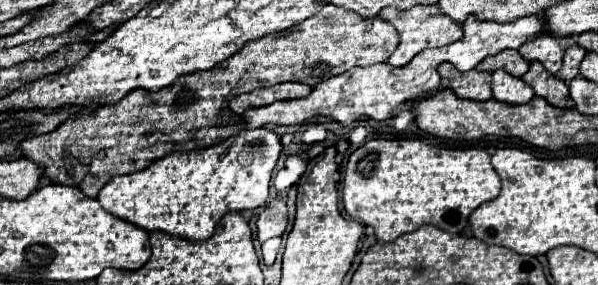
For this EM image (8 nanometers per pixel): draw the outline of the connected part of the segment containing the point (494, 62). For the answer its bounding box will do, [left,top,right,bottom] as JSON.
[477,49,529,77]

